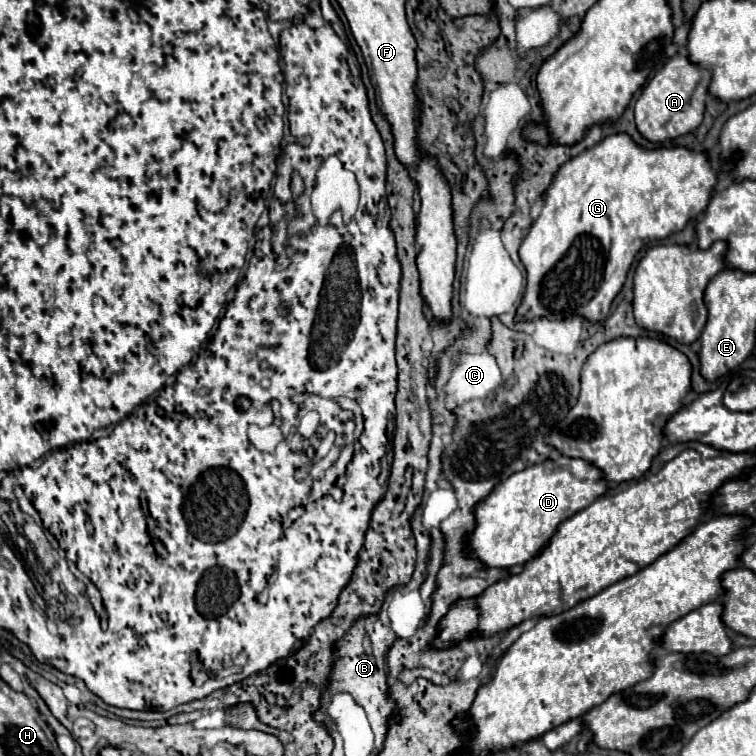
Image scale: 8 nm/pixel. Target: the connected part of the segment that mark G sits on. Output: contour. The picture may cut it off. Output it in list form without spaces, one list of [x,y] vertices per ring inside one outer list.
[[[628,134],[606,136],[594,148],[568,160],[554,174],[542,212],[520,244],[518,254],[526,268],[526,292],[514,320],[532,320],[538,316],[550,320],[572,316],[582,316],[588,322],[604,320],[640,248],[680,232],[688,220],[704,212],[716,182],[718,174],[704,152],[686,148],[644,150]]]

